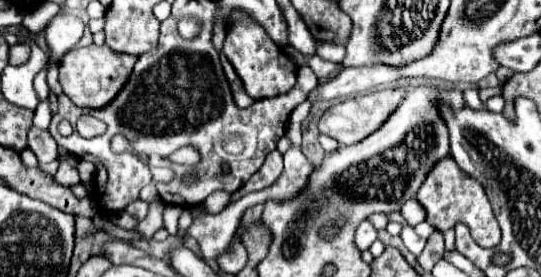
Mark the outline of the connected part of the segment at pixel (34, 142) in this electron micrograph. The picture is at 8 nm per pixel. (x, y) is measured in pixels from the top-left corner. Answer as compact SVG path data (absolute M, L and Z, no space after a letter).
M32 126L28 130L28 148L38 156L40 166L56 160L58 154L60 154L58 146L56 146L56 140L50 136L50 132L48 130L40 130L36 126Z

